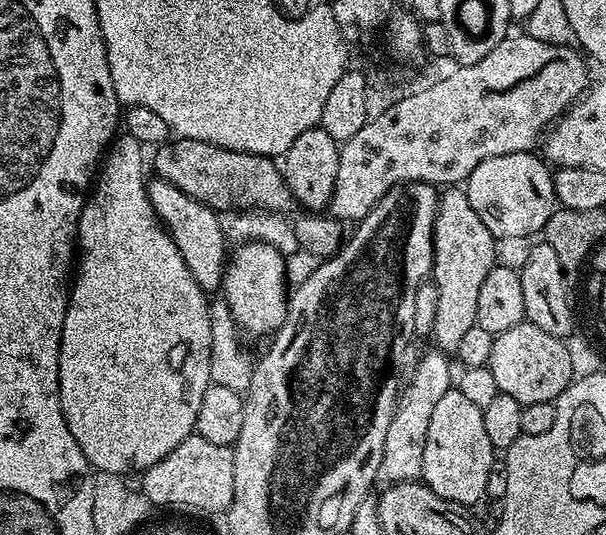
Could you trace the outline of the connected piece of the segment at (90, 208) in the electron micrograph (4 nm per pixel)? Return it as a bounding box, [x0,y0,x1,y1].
[59,131,211,474]

